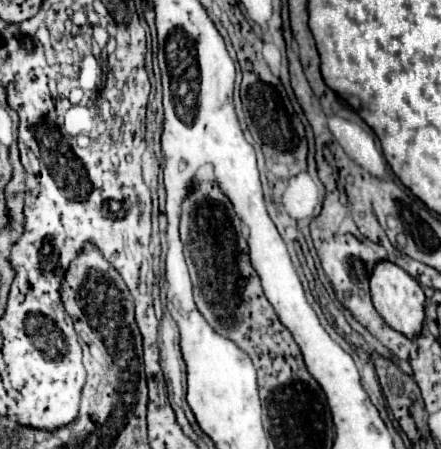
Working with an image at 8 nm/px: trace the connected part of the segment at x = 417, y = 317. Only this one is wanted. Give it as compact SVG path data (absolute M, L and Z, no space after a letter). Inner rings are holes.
M389 260L377 262L373 266L371 276L369 276L369 290L371 290L371 300L373 300L375 310L383 316L383 320L393 330L399 330L409 338L419 336L421 326L423 326L423 318L425 318L425 312L423 312L425 294L423 294L421 286L403 268L399 268L397 264L393 264Z

